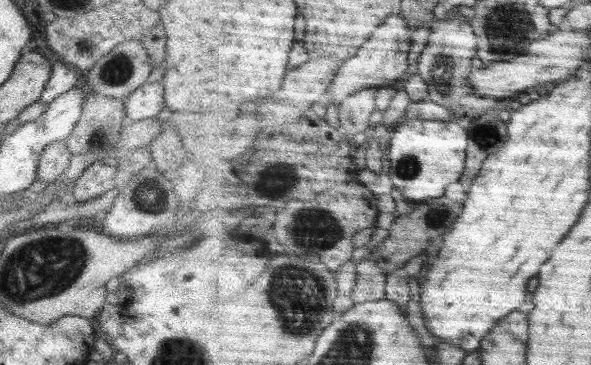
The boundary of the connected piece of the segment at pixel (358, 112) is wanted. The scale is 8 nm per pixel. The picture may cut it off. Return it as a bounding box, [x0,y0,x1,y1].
[340,87,380,136]

